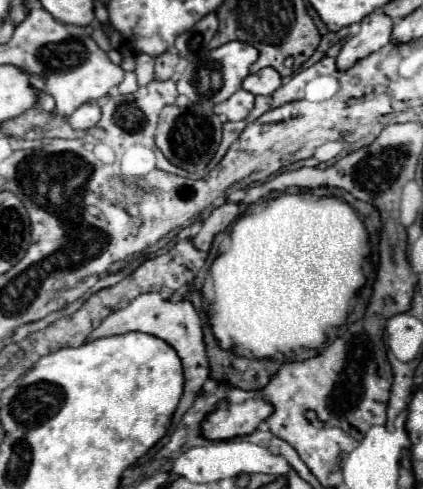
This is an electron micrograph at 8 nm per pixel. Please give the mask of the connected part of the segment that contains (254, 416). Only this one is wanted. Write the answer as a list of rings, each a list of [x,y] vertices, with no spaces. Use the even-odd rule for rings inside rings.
[[[259,396],[249,398],[243,404],[223,404],[213,414],[201,422],[201,434],[207,440],[231,440],[237,436],[247,436],[261,422],[269,418],[273,406]]]

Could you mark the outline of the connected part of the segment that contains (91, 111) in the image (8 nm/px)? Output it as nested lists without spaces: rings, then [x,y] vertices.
[[[87,102],[85,106],[79,106],[71,116],[69,116],[69,124],[77,130],[89,130],[93,128],[101,118],[101,110],[99,106]]]

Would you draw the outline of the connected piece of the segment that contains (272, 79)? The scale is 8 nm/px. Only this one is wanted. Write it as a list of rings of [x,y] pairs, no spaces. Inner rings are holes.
[[[263,68],[257,74],[249,74],[243,80],[243,90],[251,94],[273,94],[281,86],[281,76],[273,68]]]

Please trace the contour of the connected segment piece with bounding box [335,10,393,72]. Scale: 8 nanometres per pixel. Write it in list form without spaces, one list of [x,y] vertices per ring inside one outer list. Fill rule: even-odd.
[[[375,10],[369,16],[365,16],[359,32],[353,34],[341,46],[341,50],[335,58],[337,70],[345,72],[351,66],[355,66],[355,62],[359,62],[361,58],[367,58],[369,54],[383,48],[391,38],[391,28],[393,28],[393,20],[389,16],[385,16],[381,10]]]

